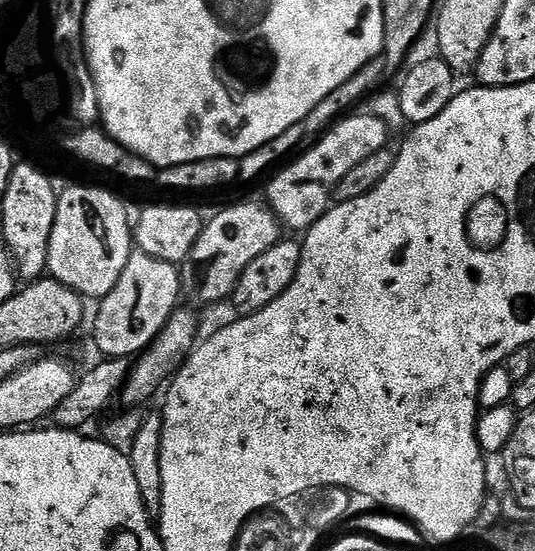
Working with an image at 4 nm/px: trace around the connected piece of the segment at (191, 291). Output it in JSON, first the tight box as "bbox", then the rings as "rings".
{"bbox":[180,203,283,304],"rings":[[[265,203],[234,204],[216,213],[211,220],[209,217],[196,246],[192,246],[190,256],[180,268],[185,299],[194,304],[218,304],[225,296],[226,299],[233,297],[240,274],[244,274],[264,250],[276,246],[283,232],[277,216]]]}

